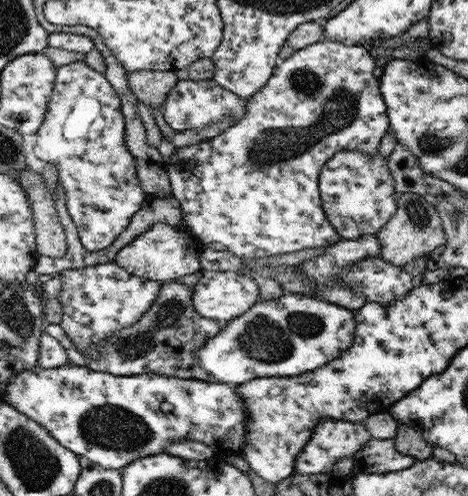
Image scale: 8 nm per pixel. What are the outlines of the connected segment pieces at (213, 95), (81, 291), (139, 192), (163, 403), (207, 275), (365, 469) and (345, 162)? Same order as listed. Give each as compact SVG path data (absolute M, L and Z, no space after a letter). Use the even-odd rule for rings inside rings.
M209 77L200 80L178 79L178 82L167 94L162 108L163 117L168 126L171 126L181 135L185 135L188 130L208 128L223 120L225 116L236 121L241 120L244 112L247 112L246 100L220 86L219 83L214 82L214 79Z
M102 260L81 269L65 270L60 278L62 291L57 299L61 304L62 320L59 325L86 358L98 358L103 340L140 321L162 292L158 282L132 275L116 262Z
M83 60L58 68L58 80L55 81L54 93L47 109L46 120L43 121L43 126L39 129L39 132L37 132L34 154L36 158L42 160L44 163L55 164L58 168L59 183L62 184L62 188L64 188L65 192L67 212L74 226L77 228L77 234L82 246L90 253L98 253L100 255L104 253L119 235L125 231L132 216L134 216L134 214L136 214L136 212L138 212L138 210L140 210L149 199L148 194L144 192L143 188L140 186L140 181L137 175L138 160L132 155L132 152L128 151L126 140L126 119L123 117L122 99L111 85L106 74L92 70L92 68L88 67Z
M66 364L58 368L42 368L19 372L11 378L2 401L14 406L32 421L40 424L68 450L75 451L80 458L86 457L105 469L120 470L139 458L160 454L176 439L197 440L216 450L232 448L240 453L247 443L247 408L238 390L228 383L194 378L176 378L163 374L139 374L120 376L108 371L90 370L88 367Z
M204 271L199 282L191 287L193 305L204 318L228 323L233 318L247 312L260 301L258 284L248 275L237 271Z
M372 438L355 453L353 461L352 476L396 472L410 468L420 460L398 451L393 439Z
M336 152L322 168L319 178L319 192L322 209L328 221L338 233L339 239L356 240L366 234L376 234L394 217L398 209L398 199L395 192L395 182L392 180L391 170L388 170L388 161L380 154L366 156L362 152Z

